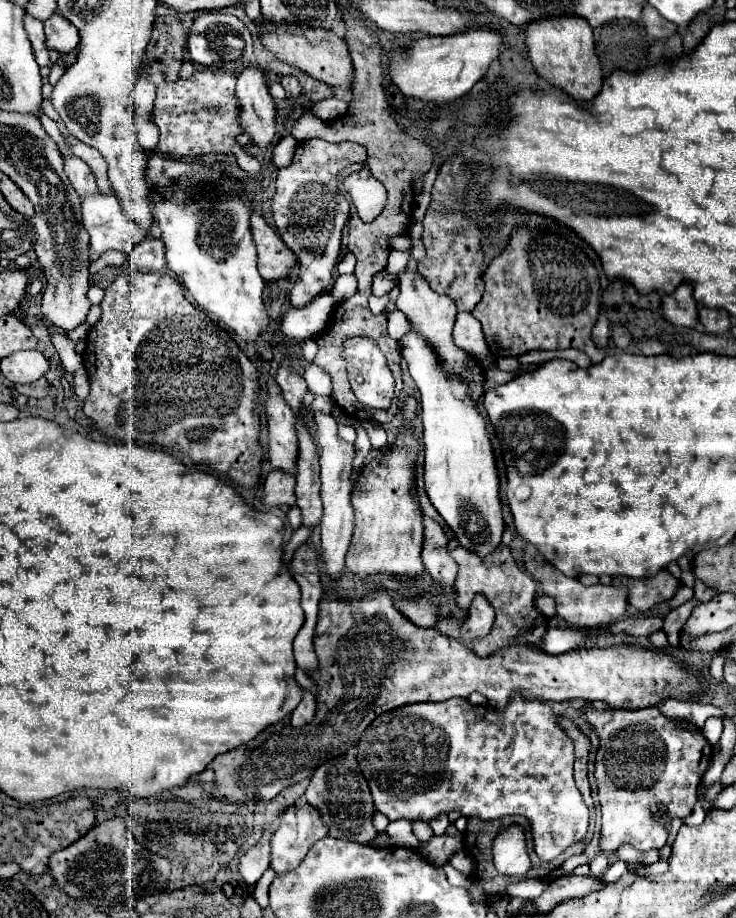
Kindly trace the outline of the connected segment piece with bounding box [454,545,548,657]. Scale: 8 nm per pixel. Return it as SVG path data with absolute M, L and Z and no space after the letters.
M500 545L500 551L482 563L472 555L472 561L468 563L468 579L456 579L454 585L456 585L458 609L468 613L474 597L484 595L496 611L496 621L488 633L488 639L480 639L472 643L472 651L478 657L490 657L492 653L496 653L496 649L502 649L508 645L532 645L532 647L542 645L544 631L548 629L548 621L534 605L536 583L530 575L526 575L516 567L510 555L510 547Z

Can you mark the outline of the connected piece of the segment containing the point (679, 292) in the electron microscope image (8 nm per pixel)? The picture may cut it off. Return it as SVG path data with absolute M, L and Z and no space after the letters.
M680 285L674 293L662 299L664 317L676 327L694 327L698 323L698 305L692 297L690 285Z

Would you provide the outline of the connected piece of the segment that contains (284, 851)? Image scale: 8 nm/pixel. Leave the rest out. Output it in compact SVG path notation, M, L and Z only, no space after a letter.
M308 803L300 805L300 807L290 805L282 813L280 825L278 825L276 833L270 839L270 847L272 847L272 851L270 851L270 869L274 869L276 875L284 875L284 873L296 869L302 863L302 859L306 857L306 853L310 851L310 847L326 835L328 835L328 825L324 825L320 809L312 809L312 805L308 805Z

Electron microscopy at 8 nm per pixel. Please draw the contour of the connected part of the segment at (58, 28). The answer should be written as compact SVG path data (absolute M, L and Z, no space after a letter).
M56 11L50 19L44 21L44 29L46 29L46 45L48 45L48 49L68 53L80 41L78 29L70 21L66 21L66 17L60 11Z

